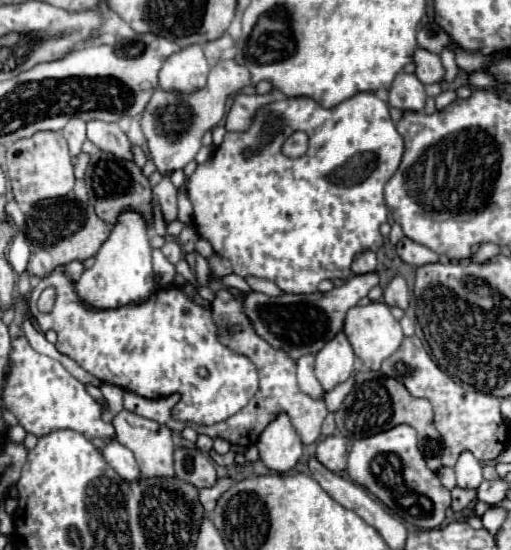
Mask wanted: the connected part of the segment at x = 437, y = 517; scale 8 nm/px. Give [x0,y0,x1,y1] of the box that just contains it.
[348,426,450,530]

